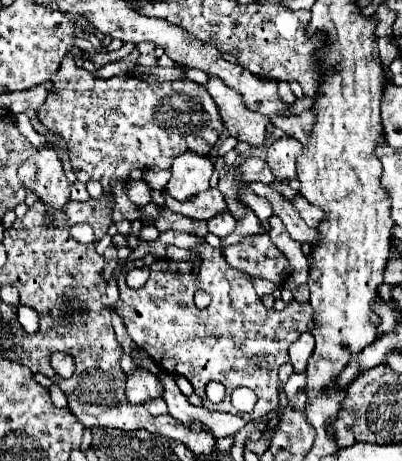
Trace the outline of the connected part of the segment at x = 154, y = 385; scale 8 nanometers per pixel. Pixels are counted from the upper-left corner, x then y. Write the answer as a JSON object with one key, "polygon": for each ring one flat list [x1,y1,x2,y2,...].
{"polygon":[[136,370,126,380,126,398,132,404,142,404,144,400,152,398,162,398,162,384,152,372]]}

